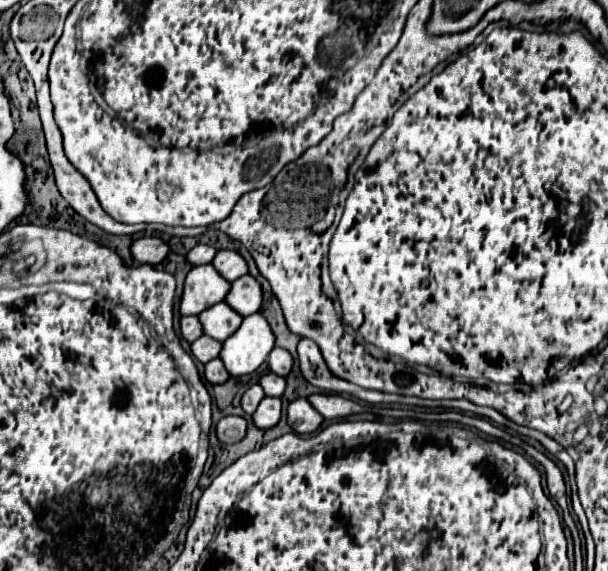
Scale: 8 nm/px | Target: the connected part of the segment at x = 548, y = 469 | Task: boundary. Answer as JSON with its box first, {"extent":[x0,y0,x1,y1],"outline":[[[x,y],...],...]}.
{"extent":[521,445,569,511],"outline":[[[521,445],[531,457],[535,457],[543,467],[545,467],[545,473],[547,473],[547,487],[549,487],[549,493],[551,497],[559,503],[559,507],[563,511],[569,511],[569,503],[567,503],[567,487],[565,487],[565,479],[563,479],[563,473],[561,469],[557,467],[557,463],[553,459],[549,459],[547,455],[539,453],[535,447],[531,445]]]}

